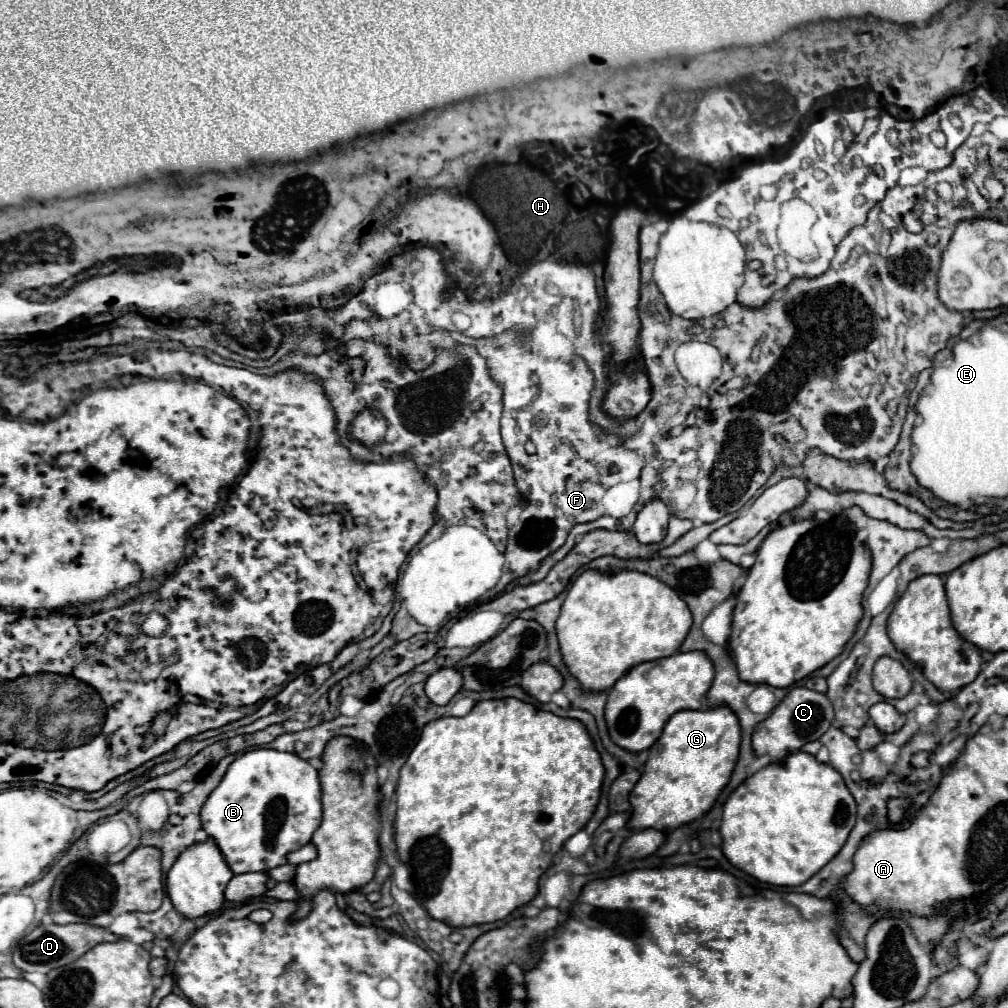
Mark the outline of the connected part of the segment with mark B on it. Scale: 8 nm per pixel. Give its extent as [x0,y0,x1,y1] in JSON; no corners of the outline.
[200,748,322,874]

